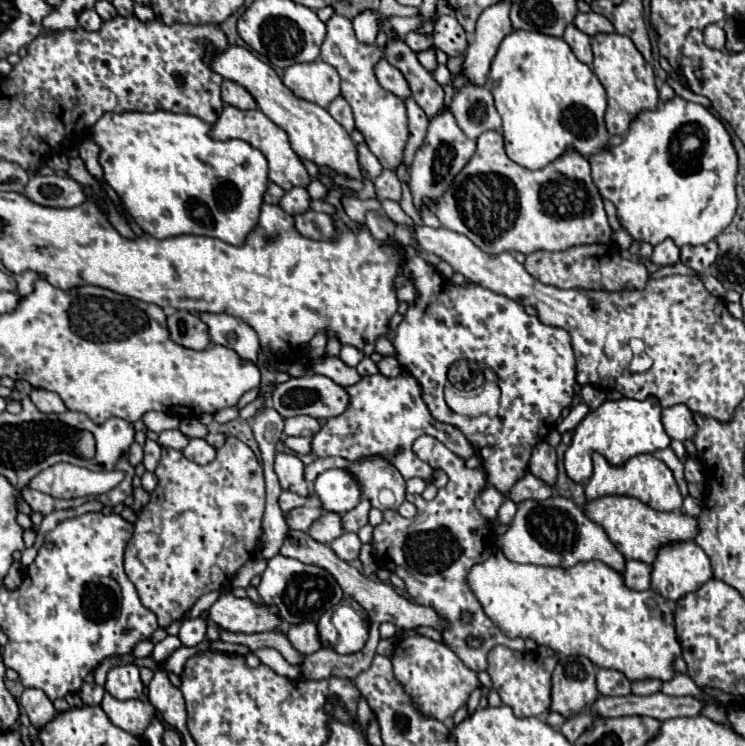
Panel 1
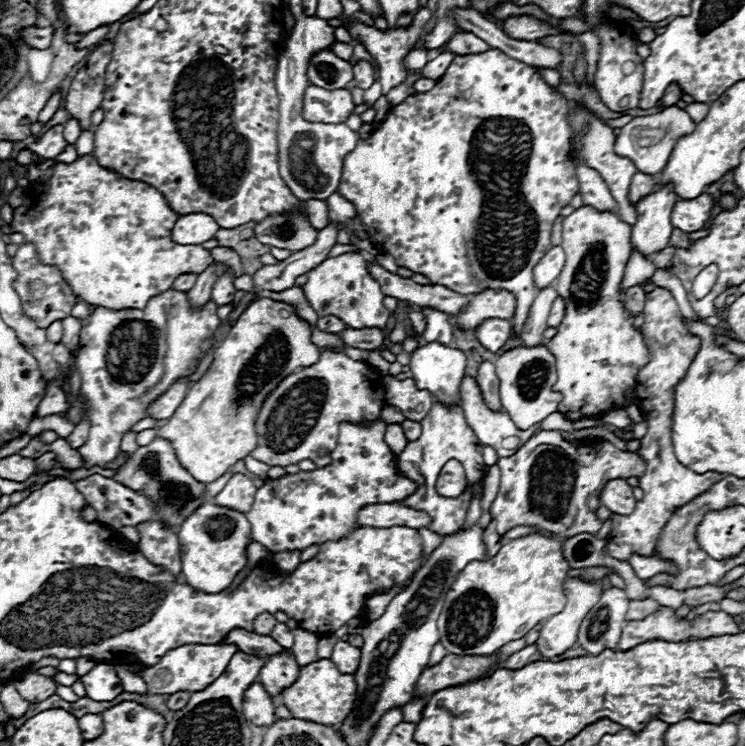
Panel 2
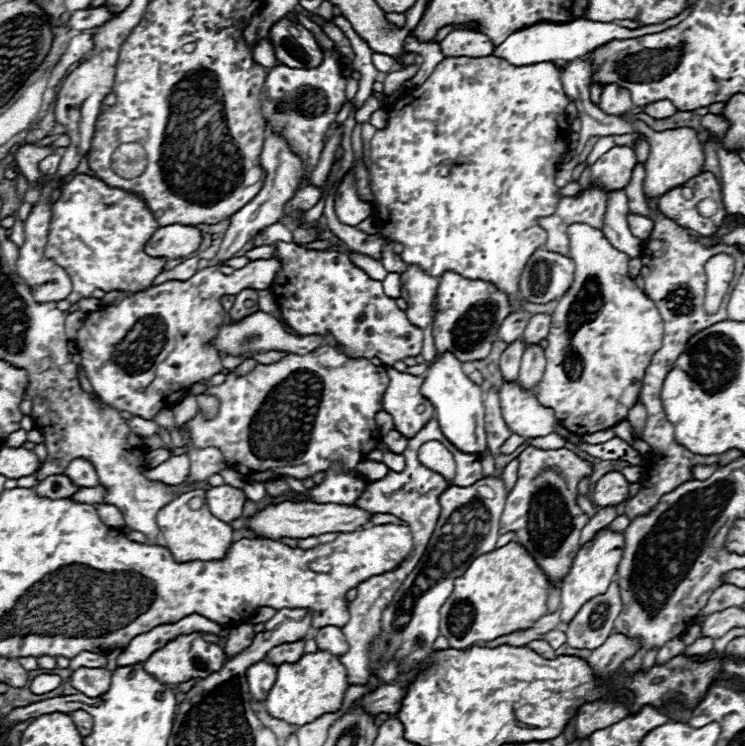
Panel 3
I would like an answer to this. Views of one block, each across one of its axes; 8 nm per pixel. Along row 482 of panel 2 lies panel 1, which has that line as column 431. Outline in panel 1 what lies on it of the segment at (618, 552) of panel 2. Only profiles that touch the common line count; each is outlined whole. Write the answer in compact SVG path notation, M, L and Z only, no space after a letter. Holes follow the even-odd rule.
M410 636L396 644L392 654L394 676L404 684L406 692L426 714L436 720L448 722L458 708L462 708L474 688L480 686L480 680L474 670L470 670L448 646L438 644L426 636Z

